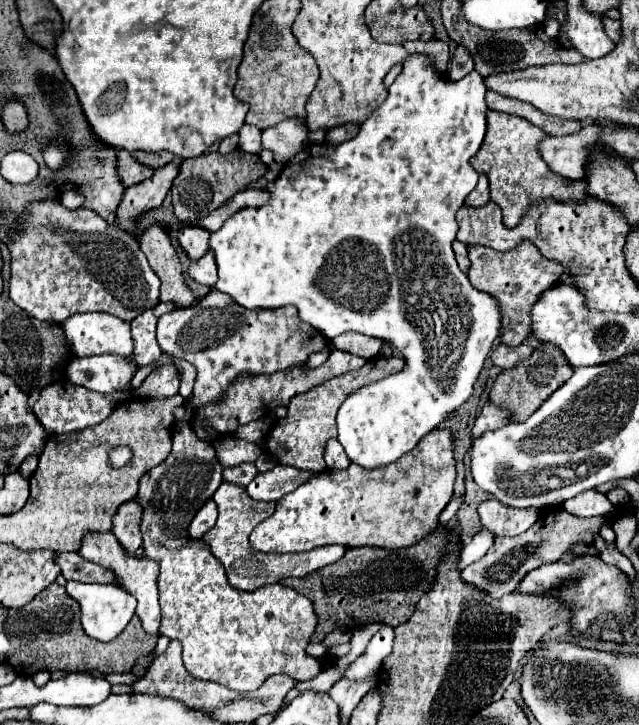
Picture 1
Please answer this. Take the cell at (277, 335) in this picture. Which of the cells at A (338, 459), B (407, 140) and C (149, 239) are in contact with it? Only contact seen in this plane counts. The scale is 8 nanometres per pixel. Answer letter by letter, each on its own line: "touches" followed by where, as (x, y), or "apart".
A: apart
B: touches (274, 309)
C: touches (187, 306)

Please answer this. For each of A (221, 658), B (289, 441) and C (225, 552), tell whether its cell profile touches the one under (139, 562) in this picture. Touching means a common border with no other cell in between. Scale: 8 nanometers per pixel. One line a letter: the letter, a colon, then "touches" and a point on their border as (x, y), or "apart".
A: touches (157, 589)
B: apart
C: apart

